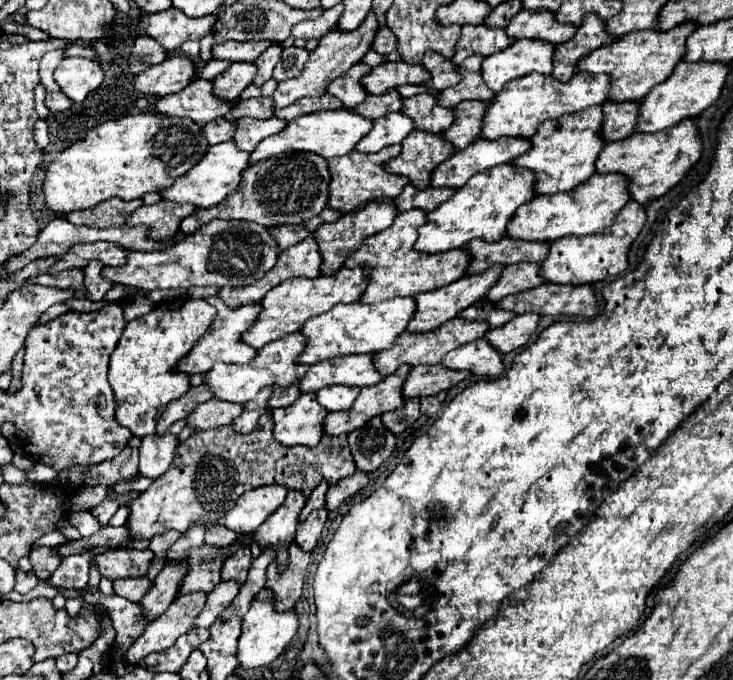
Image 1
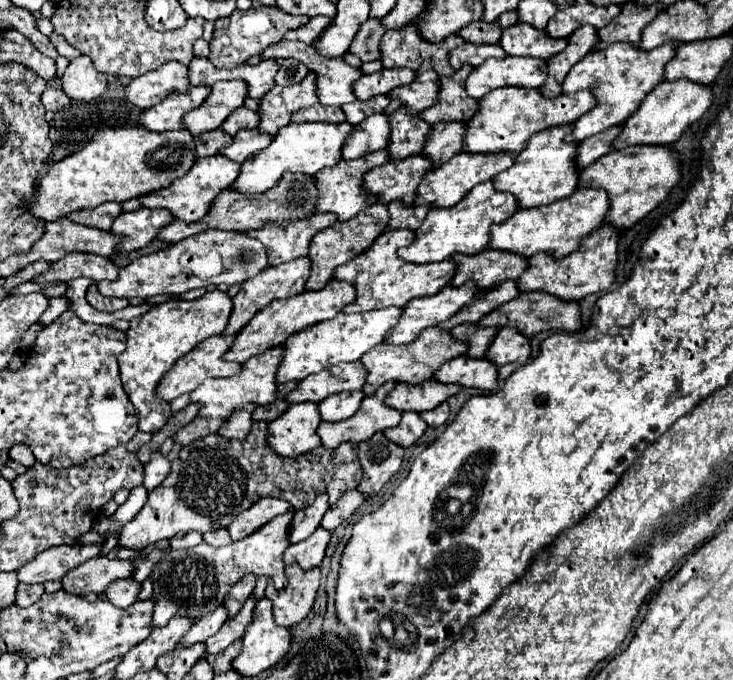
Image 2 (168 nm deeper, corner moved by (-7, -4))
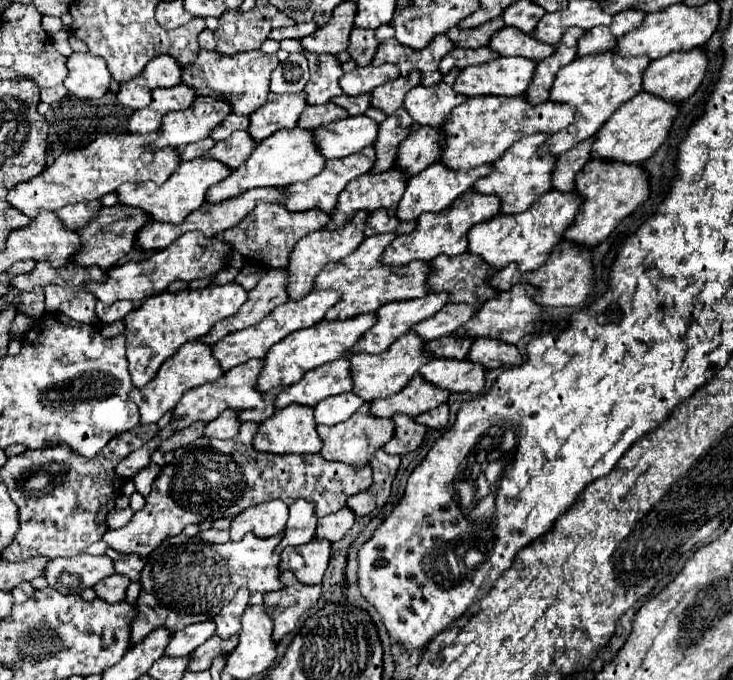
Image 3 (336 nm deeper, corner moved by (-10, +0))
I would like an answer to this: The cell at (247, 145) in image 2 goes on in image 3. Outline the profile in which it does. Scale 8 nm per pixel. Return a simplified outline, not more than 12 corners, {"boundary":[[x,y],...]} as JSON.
{"boundary":[[248,131],[218,141],[208,157],[238,169],[258,143]]}

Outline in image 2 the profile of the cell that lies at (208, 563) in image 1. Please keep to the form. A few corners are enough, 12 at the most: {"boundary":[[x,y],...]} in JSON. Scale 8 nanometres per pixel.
{"boundary":[[293,509],[225,547],[173,549],[151,571],[153,627],[215,611],[241,577],[287,585]]}

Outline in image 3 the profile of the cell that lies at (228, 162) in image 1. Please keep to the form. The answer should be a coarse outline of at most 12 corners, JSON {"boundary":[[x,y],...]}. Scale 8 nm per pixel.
{"boundary":[[210,157],[184,161],[158,185],[122,185],[122,205],[182,223],[232,171]]}

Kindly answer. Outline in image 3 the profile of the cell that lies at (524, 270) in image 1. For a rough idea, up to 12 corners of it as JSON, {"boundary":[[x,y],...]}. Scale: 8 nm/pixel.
{"boundary":[[448,303],[414,331],[432,341],[454,333],[482,305]]}

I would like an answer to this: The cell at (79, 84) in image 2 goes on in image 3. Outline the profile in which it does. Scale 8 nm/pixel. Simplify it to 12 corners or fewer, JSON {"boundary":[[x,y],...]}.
{"boundary":[[68,57],[64,87],[78,99],[100,99],[112,77],[102,57]]}

